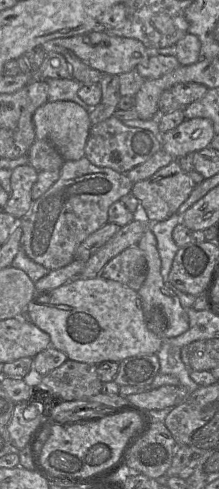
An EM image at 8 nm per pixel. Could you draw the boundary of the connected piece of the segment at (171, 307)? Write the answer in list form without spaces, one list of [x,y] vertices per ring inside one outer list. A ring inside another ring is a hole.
[[[148,223],[144,234],[137,243],[147,261],[147,276],[138,290],[141,297],[144,319],[149,330],[162,340],[173,338],[186,332],[189,328],[188,315],[176,294],[167,287],[161,275],[161,259],[157,249],[157,240]]]

